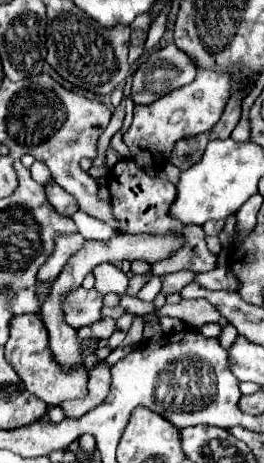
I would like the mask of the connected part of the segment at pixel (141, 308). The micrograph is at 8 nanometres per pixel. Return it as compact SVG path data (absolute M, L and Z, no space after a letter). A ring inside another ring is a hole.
M128 294L120 296L120 306L124 308L124 312L130 312L130 314L150 314L150 312L154 312L152 302L142 302L142 300L128 296Z

